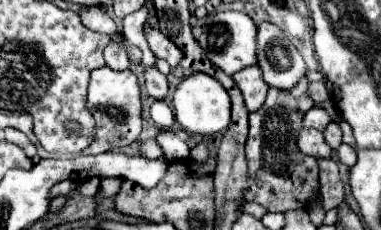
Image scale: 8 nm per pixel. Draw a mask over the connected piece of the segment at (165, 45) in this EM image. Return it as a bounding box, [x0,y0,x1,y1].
[144,26,182,68]

